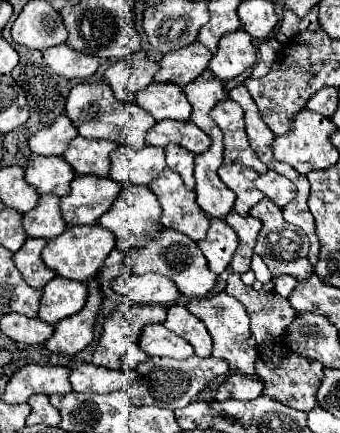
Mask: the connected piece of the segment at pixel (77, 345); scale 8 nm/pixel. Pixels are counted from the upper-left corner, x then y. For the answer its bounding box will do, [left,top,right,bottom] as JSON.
[45,278,101,354]

